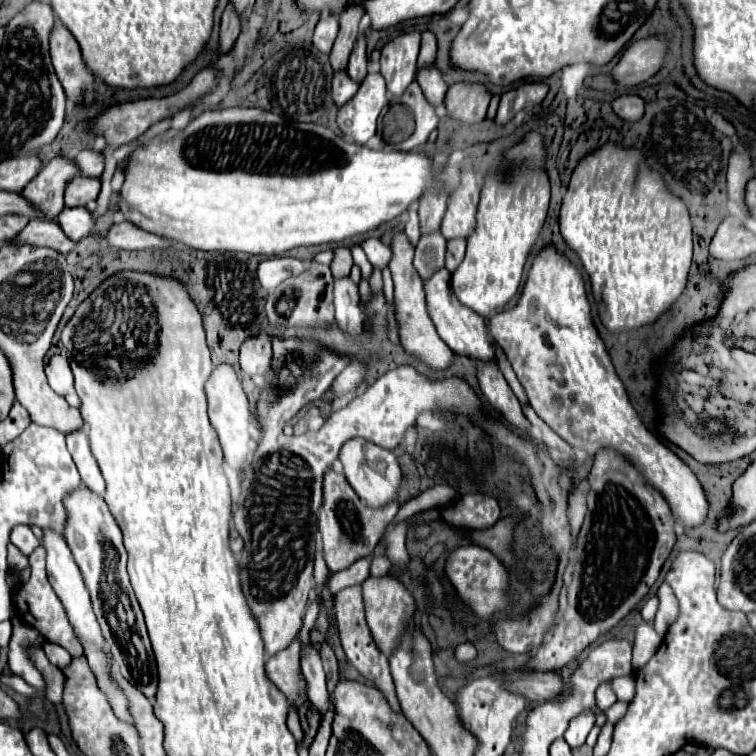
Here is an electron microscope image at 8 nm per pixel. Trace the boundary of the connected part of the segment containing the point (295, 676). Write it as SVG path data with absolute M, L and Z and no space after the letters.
M295 639L285 651L279 651L273 657L269 657L265 665L267 677L277 685L277 689L281 689L283 695L287 695L287 703L295 709L307 701L305 677L301 675L299 667L299 651L301 643L299 639Z

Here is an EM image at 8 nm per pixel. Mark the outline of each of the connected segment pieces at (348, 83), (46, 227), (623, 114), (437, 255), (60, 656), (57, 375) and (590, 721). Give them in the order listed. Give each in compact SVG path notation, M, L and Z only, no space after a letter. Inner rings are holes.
M337 71L337 75L333 77L333 99L335 103L341 107L343 103L347 103L349 97L353 97L359 89L359 83L353 83L353 79L349 79L347 71Z
M31 219L25 231L21 231L21 239L11 245L31 245L31 247L49 247L61 253L69 253L75 243L61 231L57 221Z
M621 95L611 101L613 111L625 121L637 121L643 115L643 99L639 95Z
M437 231L437 235L423 235L415 247L415 269L421 277L435 273L445 263L445 237Z
M43 641L43 651L45 651L47 659L49 659L53 665L57 665L59 669L67 667L69 661L71 661L71 655L69 655L63 647L53 645L53 643L49 643L49 641Z
M53 355L49 359L49 363L45 365L45 373L49 379L51 389L57 395L67 395L69 391L73 391L73 375L71 375L71 367L69 361L63 355Z
M583 711L581 715L577 715L577 719L571 719L567 731L565 731L565 741L571 747L579 747L585 743L591 727L595 725L595 711Z

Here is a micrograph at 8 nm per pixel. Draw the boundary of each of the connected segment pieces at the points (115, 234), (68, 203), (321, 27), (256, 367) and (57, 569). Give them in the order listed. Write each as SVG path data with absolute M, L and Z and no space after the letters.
M127 221L113 223L105 235L105 243L115 249L149 249L149 247L169 247L171 241L161 239L159 235L147 233Z
M73 177L65 187L65 207L85 207L89 201L97 199L101 189L99 179L93 177Z
M327 15L327 17L321 17L317 27L315 27L315 33L313 33L313 43L319 51L323 53L329 53L331 47L333 47L333 41L337 37L337 31L339 31L339 23L337 23L337 15Z
M259 331L255 339L245 339L241 345L241 371L243 373L267 373L271 365L271 339L267 331Z
M43 529L43 541L41 541L41 545L43 545L45 551L47 551L47 575L49 575L49 583L53 585L53 589L57 591L59 599L63 601L63 605L65 605L65 609L67 609L67 613L69 613L69 621L73 623L73 627L75 627L75 631L77 631L77 635L79 635L79 639L81 639L81 643L83 643L83 647L85 647L85 655L87 655L89 665L93 667L93 671L95 671L95 675L97 675L97 681L99 681L101 689L107 693L109 703L113 705L117 717L119 717L119 719L131 721L131 715L129 715L129 711L127 711L127 699L125 699L125 695L123 695L121 689L113 683L113 679L111 679L111 675L109 675L109 665L107 665L109 659L107 659L107 655L103 653L103 635L101 635L99 623L97 623L97 619L95 619L95 615L93 615L93 609L91 609L89 591L87 591L85 583L83 583L83 577L81 577L81 571L79 571L77 563L73 561L73 555L71 555L71 551L69 551L69 545L65 543L65 537L63 537L63 535L57 535L55 531Z

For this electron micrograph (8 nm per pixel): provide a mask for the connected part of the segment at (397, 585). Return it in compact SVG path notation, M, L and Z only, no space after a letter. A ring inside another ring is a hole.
M385 575L385 577L369 577L363 581L363 601L365 601L365 615L371 635L377 647L389 657L397 647L397 643L401 641L405 627L415 615L415 599L399 579Z

